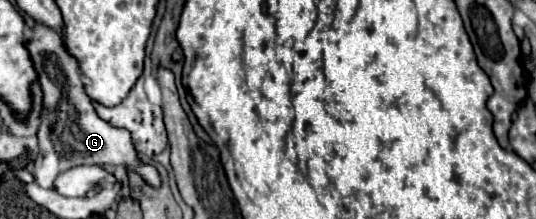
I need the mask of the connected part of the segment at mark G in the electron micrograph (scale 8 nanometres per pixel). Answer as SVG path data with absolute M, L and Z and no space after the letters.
M36 23L32 27L32 37L26 41L30 59L34 61L34 69L38 73L38 83L42 87L42 117L38 127L38 145L40 145L40 161L36 161L34 183L44 189L52 189L58 173L76 167L76 165L126 165L134 167L150 185L158 185L158 171L152 165L142 165L136 159L136 149L130 141L130 133L126 129L118 129L102 121L90 97L84 93L84 81L74 57L70 57L64 49L62 37L58 31Z

